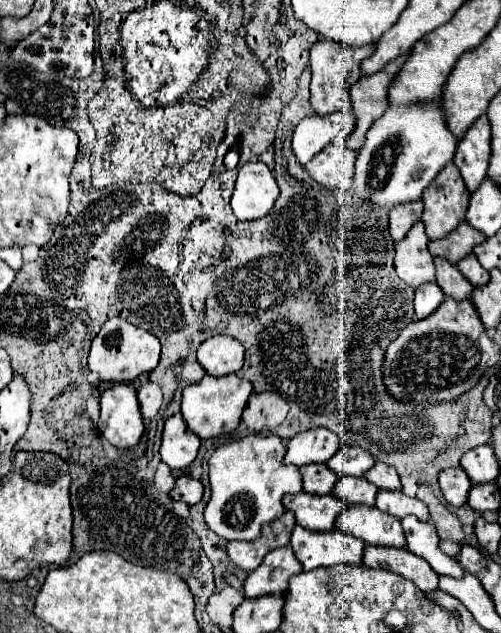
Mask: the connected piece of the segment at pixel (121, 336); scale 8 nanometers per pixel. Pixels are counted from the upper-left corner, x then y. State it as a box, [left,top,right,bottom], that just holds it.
[89,318,161,382]

